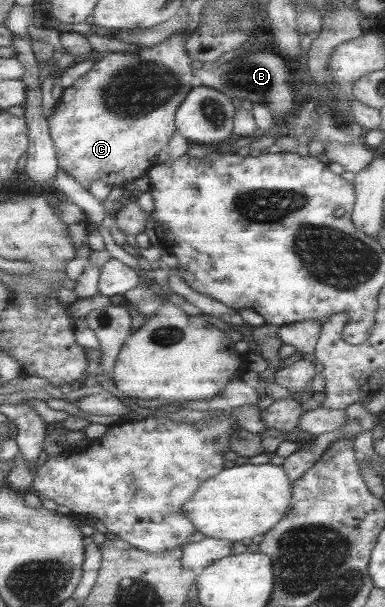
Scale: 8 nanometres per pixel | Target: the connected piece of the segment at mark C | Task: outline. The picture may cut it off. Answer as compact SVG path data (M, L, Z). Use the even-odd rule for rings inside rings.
M187 33L173 34L161 44L139 47L135 55L129 52L105 53L85 76L79 78L71 88L63 90L48 118L49 134L61 171L72 176L86 189L93 182L105 182L116 187L142 178L158 163L159 152L176 132L175 112L196 84L191 58L185 50L187 36Z

